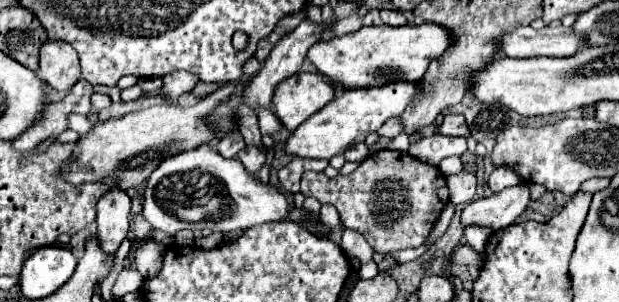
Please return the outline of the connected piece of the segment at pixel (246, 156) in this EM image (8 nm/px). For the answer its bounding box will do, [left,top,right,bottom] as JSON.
[237,146,265,174]

